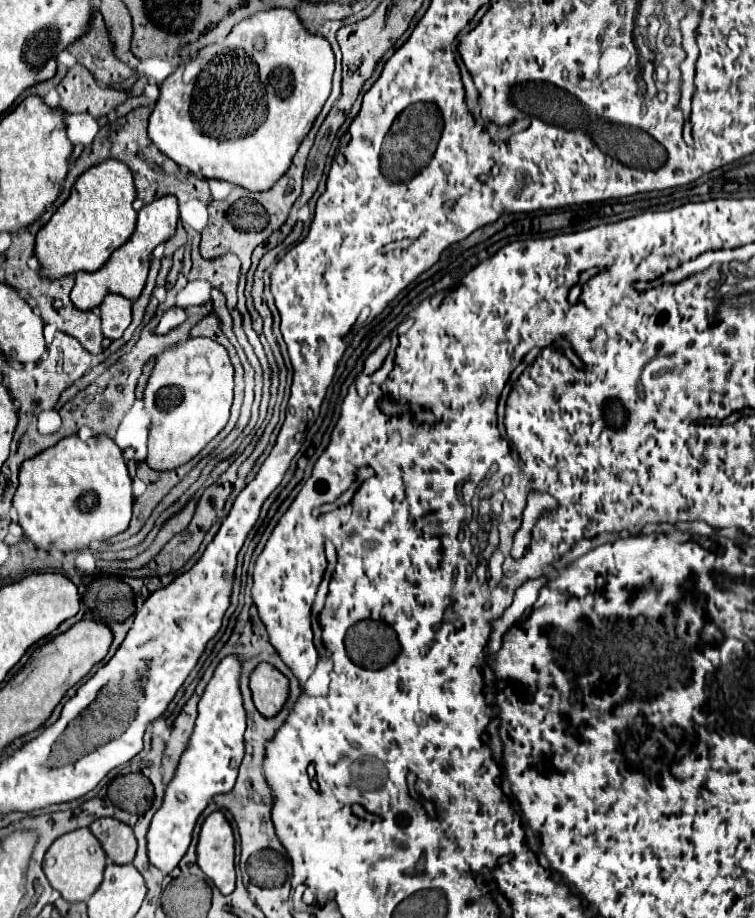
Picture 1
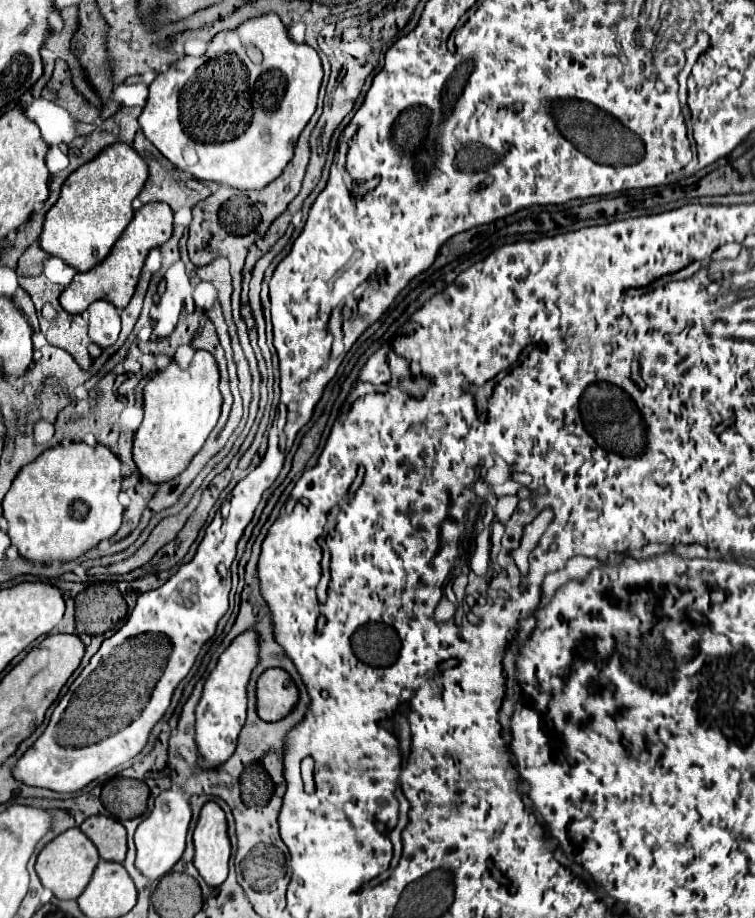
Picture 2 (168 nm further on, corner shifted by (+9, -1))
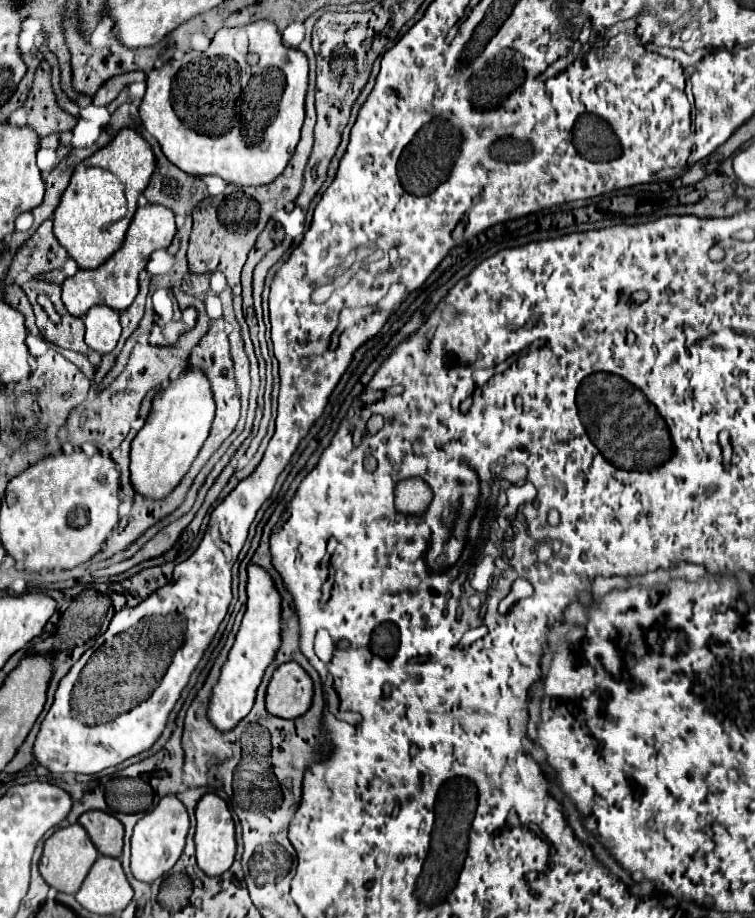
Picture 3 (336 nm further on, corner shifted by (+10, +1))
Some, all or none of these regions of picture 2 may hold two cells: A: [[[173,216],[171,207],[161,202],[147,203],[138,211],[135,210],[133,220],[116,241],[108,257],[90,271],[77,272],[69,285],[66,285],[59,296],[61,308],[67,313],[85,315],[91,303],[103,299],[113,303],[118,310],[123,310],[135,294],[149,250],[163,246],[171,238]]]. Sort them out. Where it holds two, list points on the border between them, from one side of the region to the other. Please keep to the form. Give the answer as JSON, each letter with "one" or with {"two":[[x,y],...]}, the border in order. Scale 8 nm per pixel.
{"A":"one"}

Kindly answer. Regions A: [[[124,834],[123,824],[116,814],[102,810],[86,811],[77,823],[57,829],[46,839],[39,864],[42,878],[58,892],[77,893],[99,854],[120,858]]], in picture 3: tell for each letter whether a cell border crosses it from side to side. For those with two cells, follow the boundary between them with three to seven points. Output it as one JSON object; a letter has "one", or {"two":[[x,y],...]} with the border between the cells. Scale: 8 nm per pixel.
{"A":{"two":[[77,823],[85,830],[91,843],[99,853]]}}

